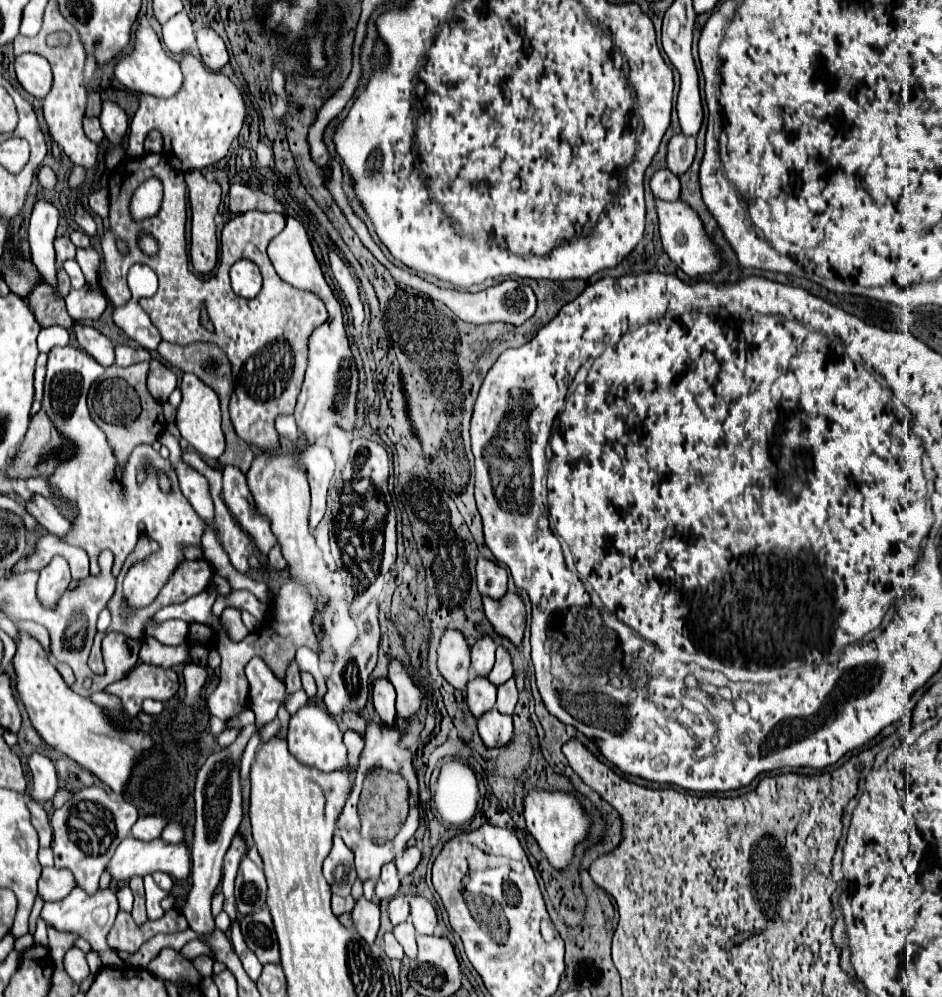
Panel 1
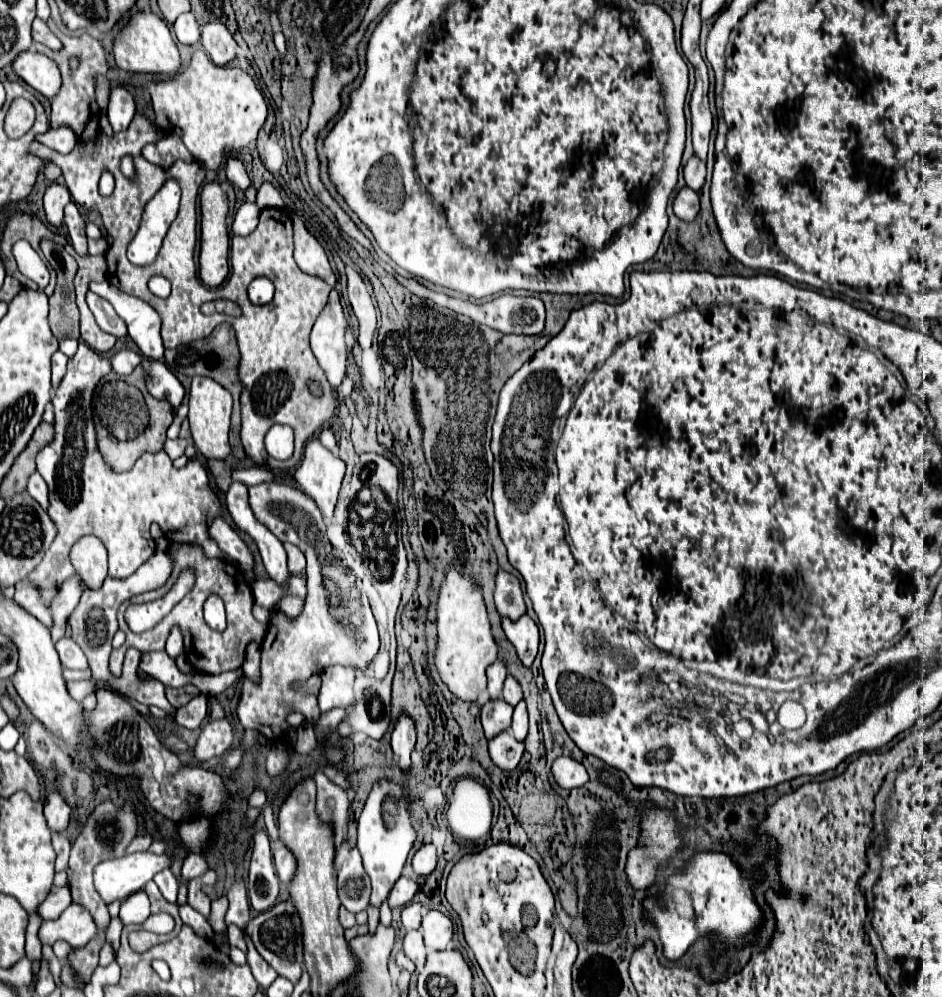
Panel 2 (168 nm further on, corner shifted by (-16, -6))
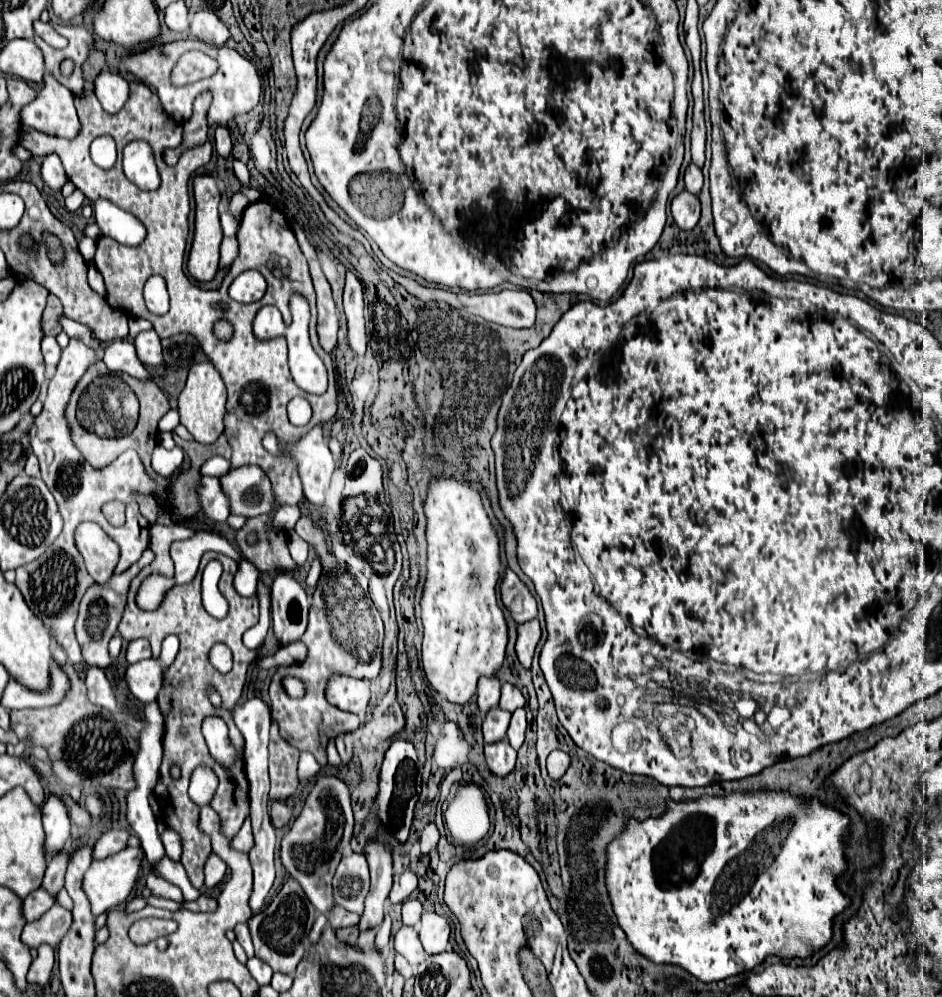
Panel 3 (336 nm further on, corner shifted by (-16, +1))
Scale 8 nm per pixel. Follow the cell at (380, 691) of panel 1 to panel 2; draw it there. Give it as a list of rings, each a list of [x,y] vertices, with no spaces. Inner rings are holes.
[[[400,712],[394,732],[392,732],[392,750],[400,758],[400,768],[410,768],[410,750],[416,744],[416,724],[410,718],[410,714]]]

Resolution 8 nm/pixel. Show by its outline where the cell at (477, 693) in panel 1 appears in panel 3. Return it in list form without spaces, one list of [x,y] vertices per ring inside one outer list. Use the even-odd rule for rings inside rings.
[[[494,707],[492,711],[488,711],[488,715],[484,717],[484,723],[482,723],[484,741],[486,743],[502,741],[506,737],[508,723],[510,723],[510,713],[508,711],[504,711],[500,707]]]

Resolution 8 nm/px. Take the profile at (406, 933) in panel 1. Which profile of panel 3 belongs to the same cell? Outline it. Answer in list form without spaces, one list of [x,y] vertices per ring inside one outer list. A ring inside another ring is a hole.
[[[400,927],[396,931],[394,949],[402,957],[406,957],[406,961],[410,965],[418,965],[426,959],[426,953],[424,953],[424,949],[420,945],[420,939],[418,939],[418,931],[414,927]]]

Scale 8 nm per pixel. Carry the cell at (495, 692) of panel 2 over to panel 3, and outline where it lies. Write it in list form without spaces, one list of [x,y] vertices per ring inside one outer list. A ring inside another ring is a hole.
[[[494,677],[494,679],[480,679],[478,683],[478,709],[480,713],[488,713],[492,707],[498,705],[498,699],[500,699],[500,681]]]

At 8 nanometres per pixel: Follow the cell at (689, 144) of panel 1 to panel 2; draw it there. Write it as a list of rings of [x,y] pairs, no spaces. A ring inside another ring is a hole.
[[[692,156],[684,166],[684,180],[686,180],[688,188],[698,192],[704,186],[704,180],[706,180],[706,162]]]

